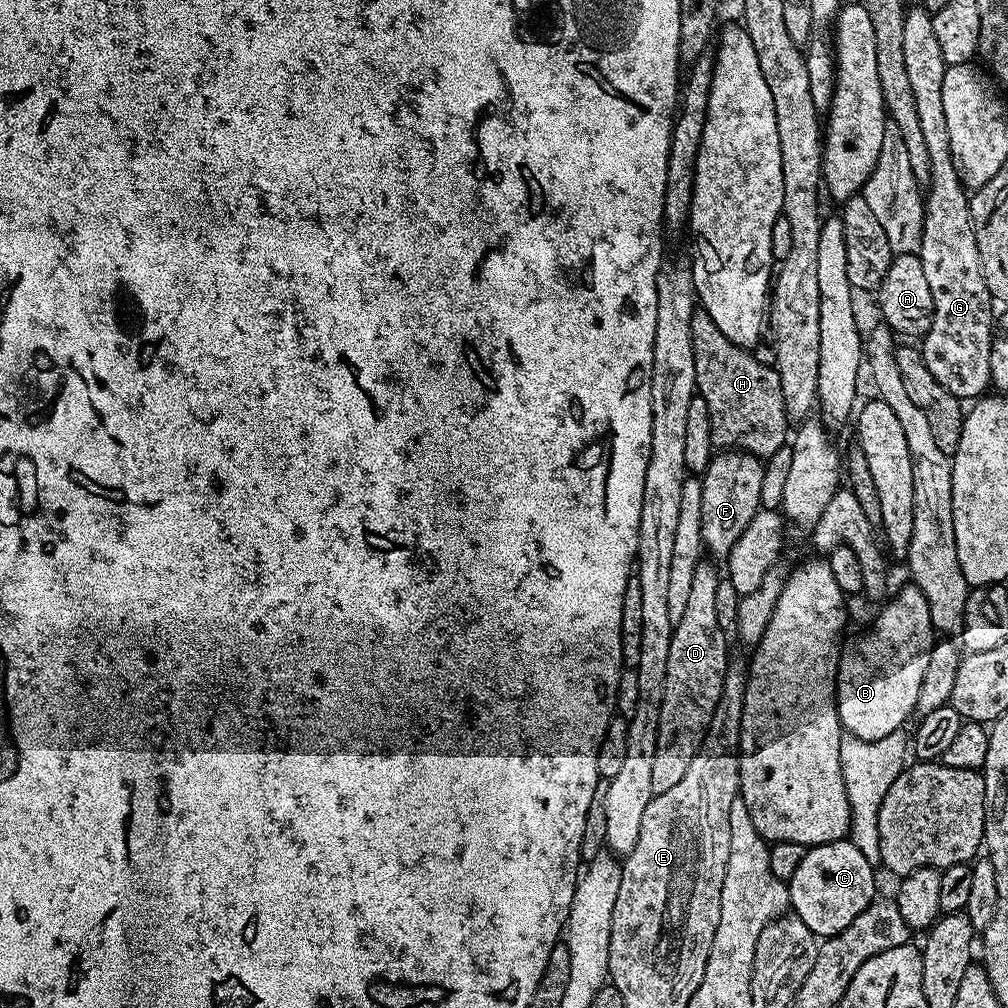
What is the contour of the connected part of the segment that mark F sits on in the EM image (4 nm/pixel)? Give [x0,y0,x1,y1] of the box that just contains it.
[700,450,764,558]

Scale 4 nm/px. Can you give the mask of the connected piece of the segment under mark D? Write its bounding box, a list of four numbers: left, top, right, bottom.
[650,562,730,795]

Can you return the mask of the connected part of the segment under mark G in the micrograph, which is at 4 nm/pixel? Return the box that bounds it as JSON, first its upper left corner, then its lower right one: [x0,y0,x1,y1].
[902,6,994,402]

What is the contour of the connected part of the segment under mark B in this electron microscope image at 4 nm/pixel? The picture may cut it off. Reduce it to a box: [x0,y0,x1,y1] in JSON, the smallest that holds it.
[836,582,934,740]

